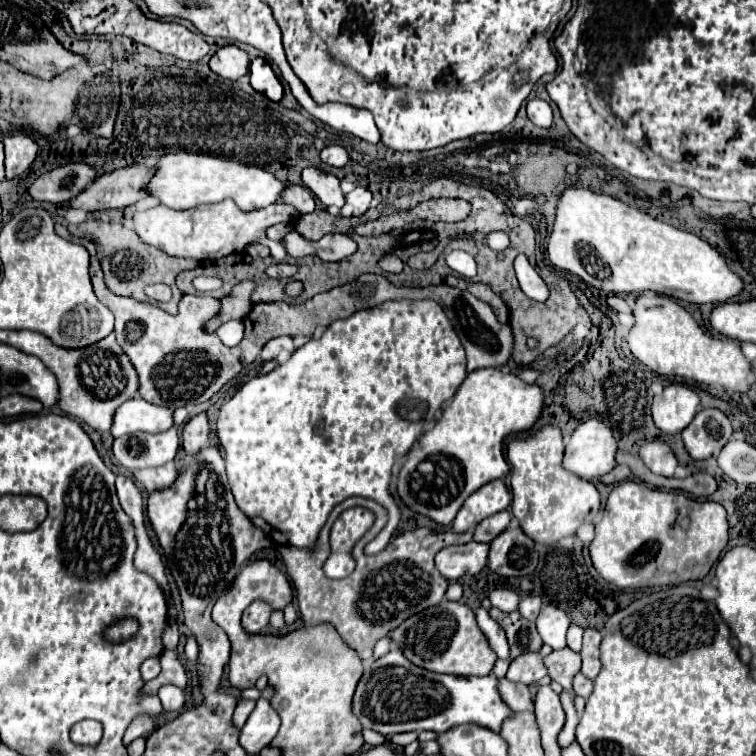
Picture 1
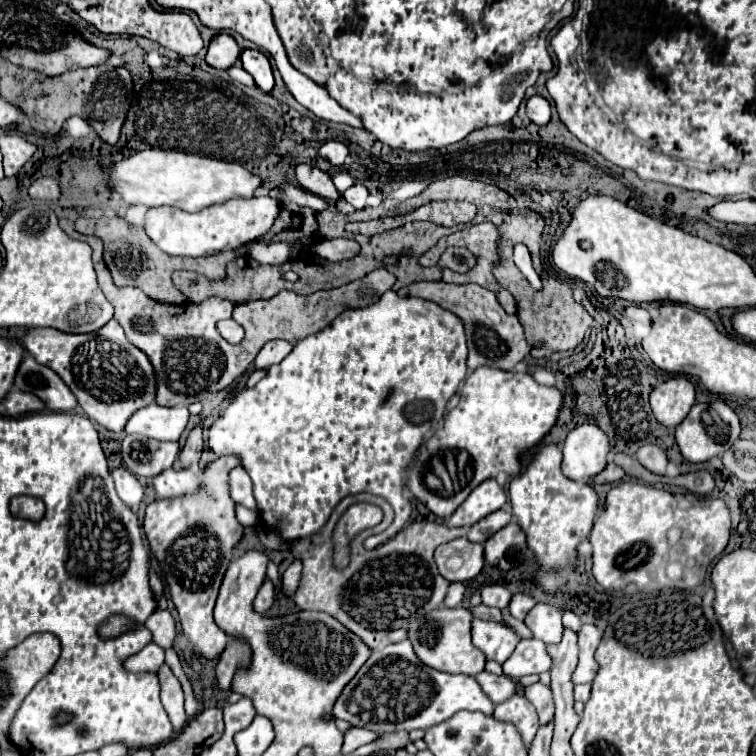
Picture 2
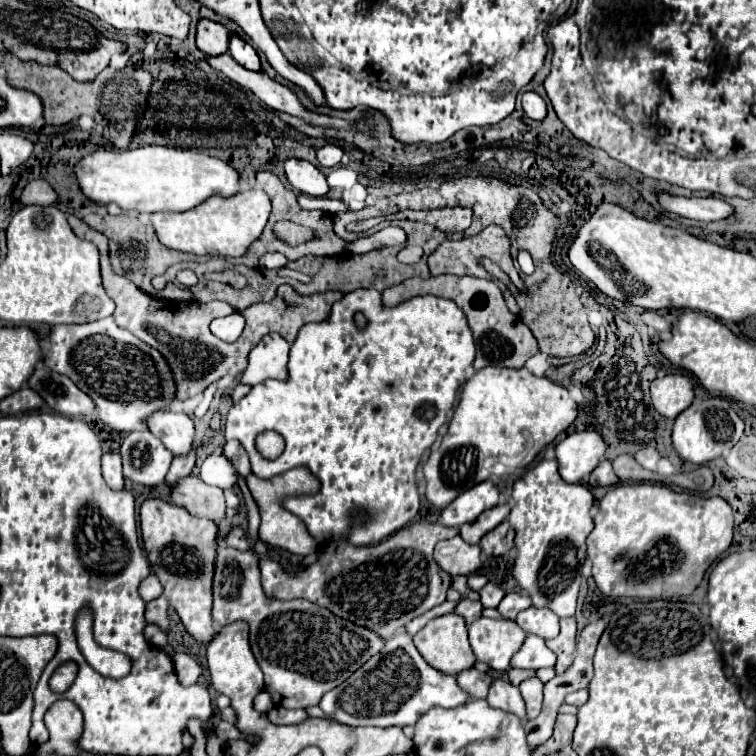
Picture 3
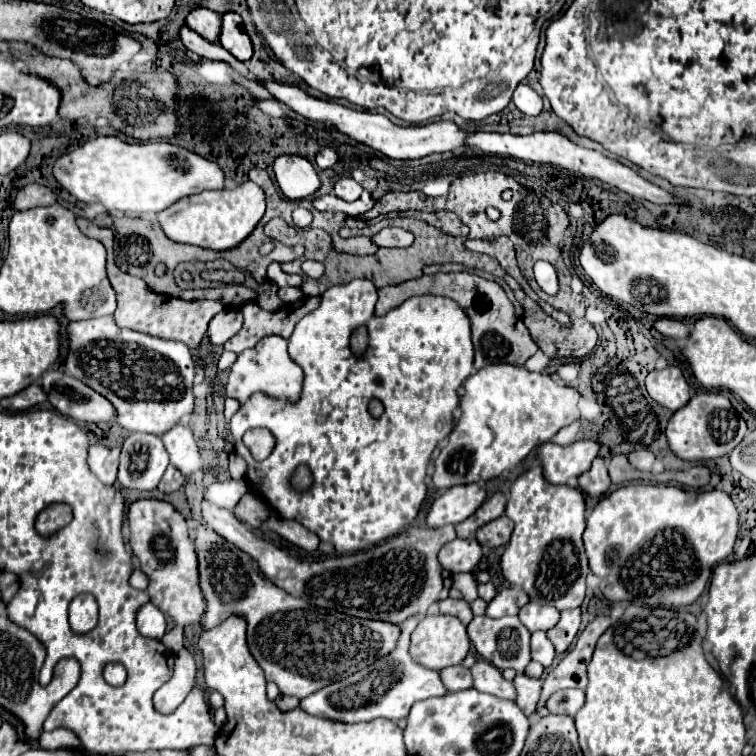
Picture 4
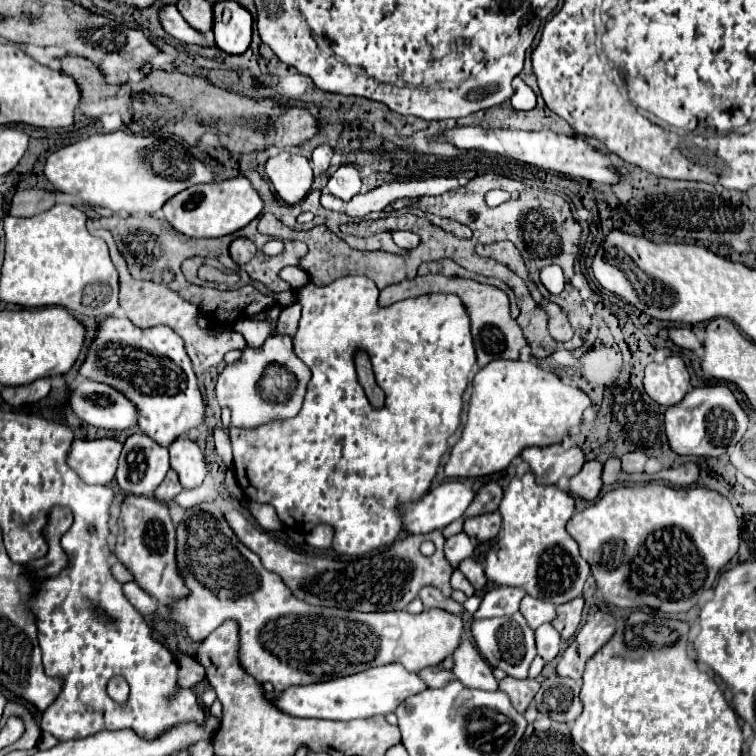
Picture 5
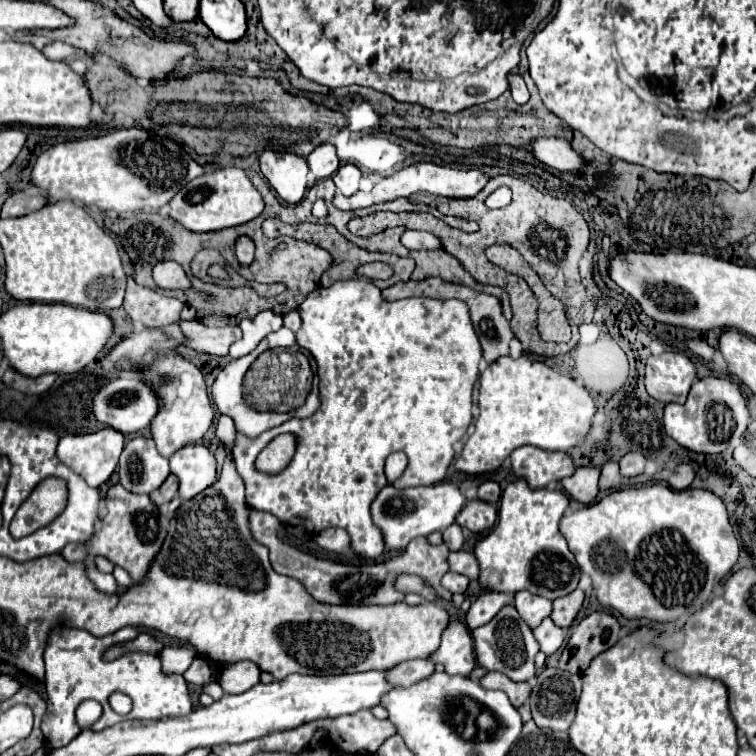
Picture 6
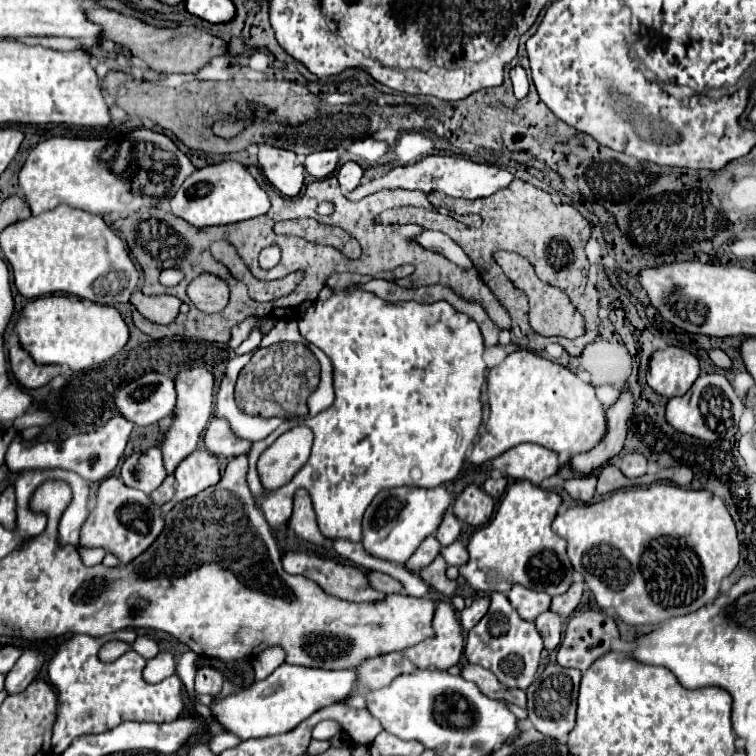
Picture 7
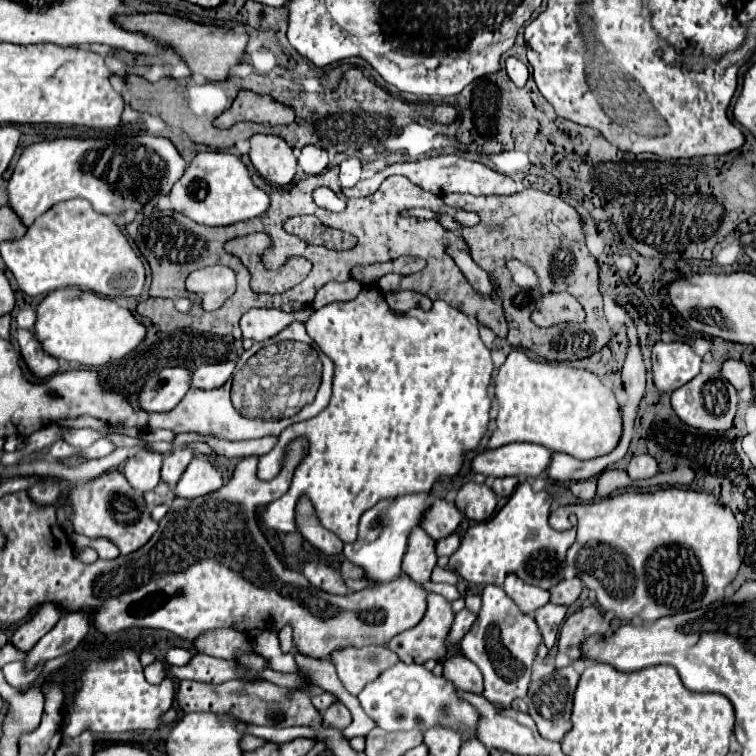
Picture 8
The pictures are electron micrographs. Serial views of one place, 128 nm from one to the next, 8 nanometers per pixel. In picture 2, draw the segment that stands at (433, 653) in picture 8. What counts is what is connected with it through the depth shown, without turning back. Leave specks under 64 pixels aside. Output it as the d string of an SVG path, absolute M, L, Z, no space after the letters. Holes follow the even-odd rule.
M524 694L514 696L514 700L508 700L508 704L498 704L494 718L500 722L510 722L516 726L516 730L522 736L522 742L526 748L530 748L536 732L538 732L538 714L536 708L524 698Z

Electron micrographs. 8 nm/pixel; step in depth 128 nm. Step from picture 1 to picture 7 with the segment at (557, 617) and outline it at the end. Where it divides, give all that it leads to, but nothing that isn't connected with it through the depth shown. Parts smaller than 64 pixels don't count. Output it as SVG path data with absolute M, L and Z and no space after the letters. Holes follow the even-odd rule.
M516 584L508 592L508 600L520 618L534 622L542 612L546 612L550 608L552 598L544 592L534 592L534 590L528 590L528 588Z

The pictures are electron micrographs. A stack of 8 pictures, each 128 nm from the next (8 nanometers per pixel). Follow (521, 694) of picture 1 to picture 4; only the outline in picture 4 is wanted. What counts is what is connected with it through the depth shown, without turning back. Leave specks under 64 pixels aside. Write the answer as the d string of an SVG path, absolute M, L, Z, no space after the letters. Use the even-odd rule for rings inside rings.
M452 666L452 668L444 668L440 670L440 676L444 680L444 686L450 692L458 692L458 690L468 690L474 686L472 682L472 674L468 668L464 666Z

